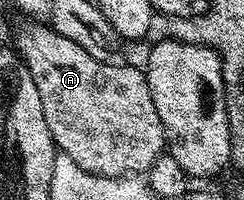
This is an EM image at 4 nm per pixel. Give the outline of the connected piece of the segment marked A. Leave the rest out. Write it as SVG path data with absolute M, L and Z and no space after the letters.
M28 21L27 27L17 33L17 51L33 75L33 83L37 83L41 111L45 111L45 123L49 123L56 150L102 177L146 174L165 153L161 115L153 104L146 72L128 63L101 63L50 24Z

